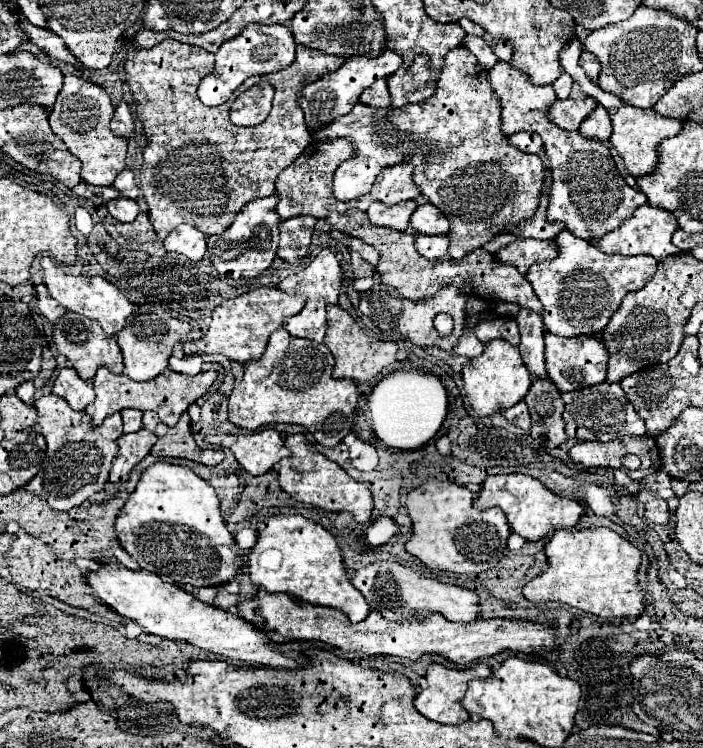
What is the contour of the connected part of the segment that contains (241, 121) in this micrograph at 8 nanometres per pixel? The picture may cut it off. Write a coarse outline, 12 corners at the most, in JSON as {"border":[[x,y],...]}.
{"border":[[266,79],[232,103],[230,121],[252,127],[270,113],[274,87]]}

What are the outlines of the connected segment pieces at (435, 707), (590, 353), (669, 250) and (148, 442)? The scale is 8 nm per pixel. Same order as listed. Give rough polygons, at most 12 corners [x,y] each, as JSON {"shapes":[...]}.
{"shapes":[[[434,663],[414,705],[430,721],[460,725],[468,681],[490,677],[484,663],[448,669]],[[546,333],[546,371],[562,393],[606,379],[600,337]],[[638,207],[592,245],[608,255],[676,255],[676,219]],[[148,429],[120,435],[110,481],[126,481],[150,453],[156,435]]]}

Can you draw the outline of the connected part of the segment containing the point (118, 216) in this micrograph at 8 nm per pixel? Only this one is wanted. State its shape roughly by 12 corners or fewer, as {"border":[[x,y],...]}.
{"border":[[134,199],[108,201],[110,215],[120,223],[130,223],[140,213]]}

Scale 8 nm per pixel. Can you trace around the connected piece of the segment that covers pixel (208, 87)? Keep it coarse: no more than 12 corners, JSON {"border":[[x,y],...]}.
{"border":[[250,23],[222,43],[198,97],[226,103],[248,77],[296,59],[286,25]]}

